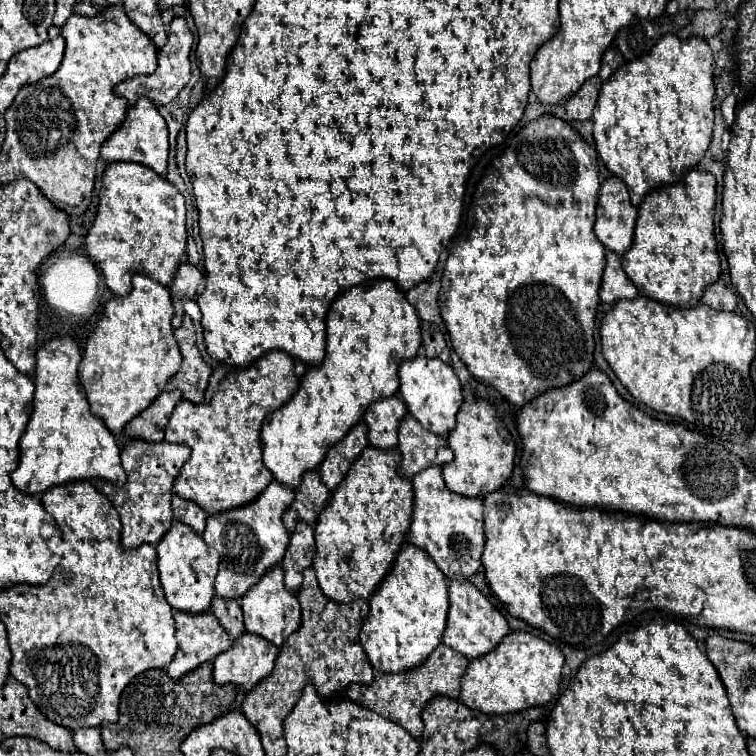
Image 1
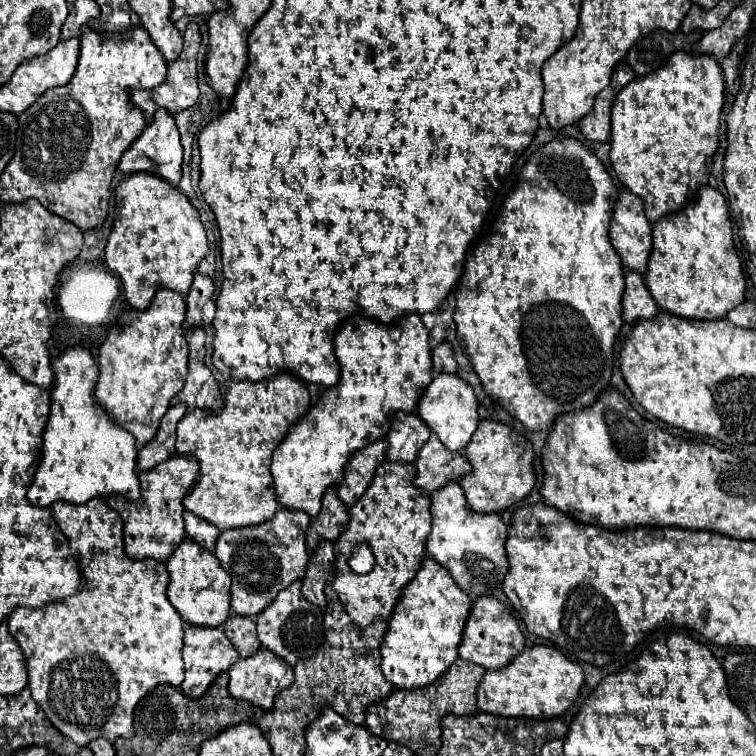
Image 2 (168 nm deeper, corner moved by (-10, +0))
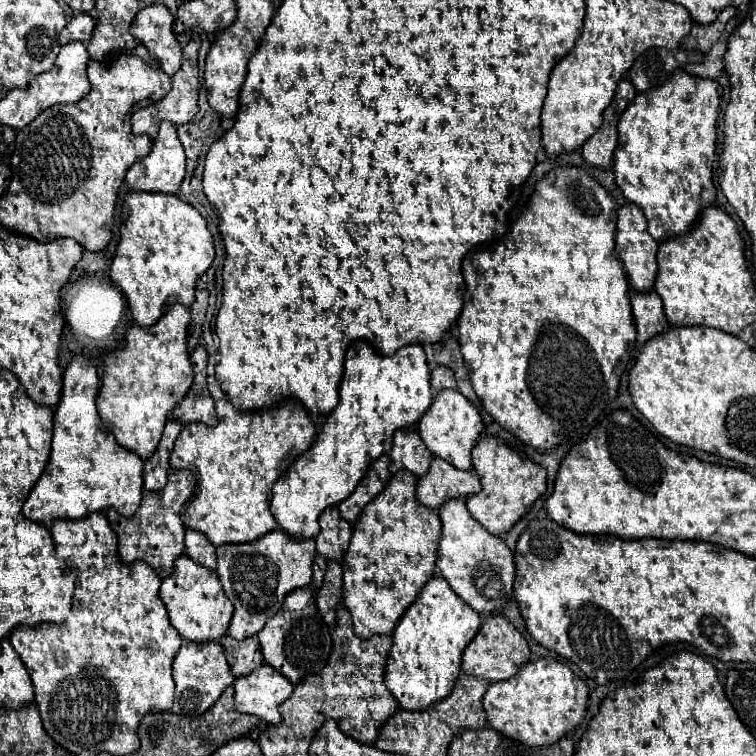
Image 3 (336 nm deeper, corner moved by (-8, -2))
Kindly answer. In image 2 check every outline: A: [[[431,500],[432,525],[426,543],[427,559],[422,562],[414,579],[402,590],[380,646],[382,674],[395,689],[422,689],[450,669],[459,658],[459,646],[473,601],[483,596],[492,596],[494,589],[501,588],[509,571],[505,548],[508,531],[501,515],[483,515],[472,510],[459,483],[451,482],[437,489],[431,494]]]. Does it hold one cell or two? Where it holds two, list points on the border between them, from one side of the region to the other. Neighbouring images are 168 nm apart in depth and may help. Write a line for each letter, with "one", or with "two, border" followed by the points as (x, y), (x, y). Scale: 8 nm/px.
A: two, border (427, 556), (429, 555), (438, 562), (449, 573), (455, 584), (472, 601)

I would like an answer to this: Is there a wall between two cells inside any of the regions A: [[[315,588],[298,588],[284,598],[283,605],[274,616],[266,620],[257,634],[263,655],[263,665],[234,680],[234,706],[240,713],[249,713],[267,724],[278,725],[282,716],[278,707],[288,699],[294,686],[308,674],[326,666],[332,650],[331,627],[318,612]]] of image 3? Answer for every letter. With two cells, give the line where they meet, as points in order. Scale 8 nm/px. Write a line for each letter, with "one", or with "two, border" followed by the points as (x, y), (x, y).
A: two, border (263, 663), (266, 662), (273, 666), (294, 685)

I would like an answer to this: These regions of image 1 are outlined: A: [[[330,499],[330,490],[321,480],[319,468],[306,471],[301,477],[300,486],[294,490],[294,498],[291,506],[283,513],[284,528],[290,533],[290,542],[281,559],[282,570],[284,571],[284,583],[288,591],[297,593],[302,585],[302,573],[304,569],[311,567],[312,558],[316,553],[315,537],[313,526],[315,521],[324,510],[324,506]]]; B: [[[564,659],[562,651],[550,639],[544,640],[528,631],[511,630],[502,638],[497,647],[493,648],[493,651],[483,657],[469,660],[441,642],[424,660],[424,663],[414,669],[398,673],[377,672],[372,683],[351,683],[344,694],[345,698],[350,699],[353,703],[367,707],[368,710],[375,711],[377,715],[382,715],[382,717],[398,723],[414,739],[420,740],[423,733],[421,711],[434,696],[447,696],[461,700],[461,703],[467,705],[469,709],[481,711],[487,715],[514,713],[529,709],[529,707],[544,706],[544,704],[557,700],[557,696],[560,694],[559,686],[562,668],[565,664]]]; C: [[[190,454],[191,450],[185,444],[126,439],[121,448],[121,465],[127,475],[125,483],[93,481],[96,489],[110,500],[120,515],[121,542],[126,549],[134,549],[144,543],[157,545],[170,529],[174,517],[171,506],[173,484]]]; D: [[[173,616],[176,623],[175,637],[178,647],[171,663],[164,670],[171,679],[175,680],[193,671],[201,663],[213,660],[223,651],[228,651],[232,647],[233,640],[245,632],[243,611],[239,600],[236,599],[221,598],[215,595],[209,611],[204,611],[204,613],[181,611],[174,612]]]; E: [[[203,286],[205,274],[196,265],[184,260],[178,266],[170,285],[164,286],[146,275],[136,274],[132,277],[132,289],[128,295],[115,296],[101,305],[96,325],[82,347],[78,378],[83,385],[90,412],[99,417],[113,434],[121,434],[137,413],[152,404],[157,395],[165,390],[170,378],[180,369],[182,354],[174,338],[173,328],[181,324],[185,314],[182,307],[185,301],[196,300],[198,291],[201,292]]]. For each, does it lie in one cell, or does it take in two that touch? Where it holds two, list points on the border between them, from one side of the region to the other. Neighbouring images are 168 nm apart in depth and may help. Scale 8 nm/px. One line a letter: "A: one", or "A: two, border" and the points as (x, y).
A: two, border (312, 526), (308, 522), (298, 521), (289, 532)
B: two, border (469, 660), (459, 682), (459, 699)
C: one
D: two, border (209, 611), (221, 625), (233, 639)
E: two, border (167, 286), (173, 308), (173, 315), (170, 319), (170, 324), (173, 327)

